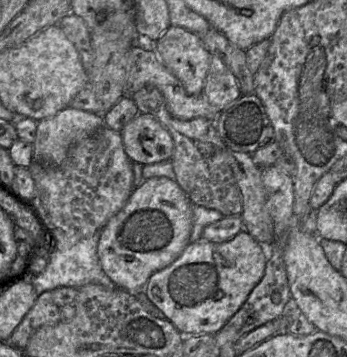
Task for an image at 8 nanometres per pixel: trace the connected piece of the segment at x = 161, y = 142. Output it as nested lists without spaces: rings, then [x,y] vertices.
[[[139,113],[120,132],[124,150],[132,162],[144,166],[171,160],[174,143],[170,133],[154,117]]]

